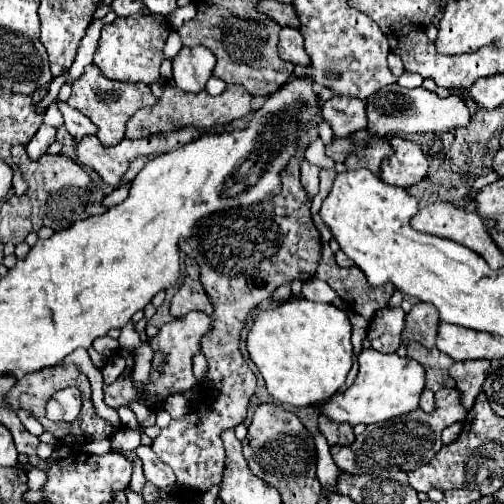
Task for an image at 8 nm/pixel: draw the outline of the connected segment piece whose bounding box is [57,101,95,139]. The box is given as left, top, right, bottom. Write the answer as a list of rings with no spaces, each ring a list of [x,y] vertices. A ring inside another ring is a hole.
[[[57,101],[57,107],[61,109],[63,113],[63,119],[65,119],[65,129],[75,137],[75,139],[81,139],[83,135],[95,135],[95,125],[75,107],[71,107],[69,103],[65,101]]]

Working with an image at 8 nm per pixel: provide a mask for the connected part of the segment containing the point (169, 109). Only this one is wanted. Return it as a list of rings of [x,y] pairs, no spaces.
[[[167,83],[163,95],[159,97],[159,101],[151,107],[143,107],[139,109],[127,123],[127,131],[125,137],[127,139],[141,139],[141,137],[149,137],[155,133],[167,133],[167,131],[177,131],[181,127],[203,127],[209,129],[213,125],[227,125],[235,119],[245,117],[247,113],[251,113],[251,95],[239,87],[239,85],[231,85],[229,89],[225,89],[221,95],[213,97],[207,91],[201,91],[199,95],[195,93],[185,93],[181,91],[175,83]]]

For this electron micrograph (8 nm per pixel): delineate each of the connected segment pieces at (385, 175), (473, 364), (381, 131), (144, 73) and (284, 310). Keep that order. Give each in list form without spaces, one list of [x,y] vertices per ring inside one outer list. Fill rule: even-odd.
[[[393,137],[389,143],[393,147],[393,155],[381,163],[381,179],[405,189],[421,183],[429,165],[421,147],[401,137]]]
[[[457,361],[449,375],[457,381],[457,389],[463,391],[463,407],[469,411],[481,393],[483,381],[489,371],[489,361]]]
[[[397,83],[383,87],[367,99],[367,131],[375,137],[385,135],[401,135],[401,133],[449,133],[459,127],[467,127],[471,121],[469,107],[459,99],[459,95],[449,95],[441,99],[435,91],[427,91],[423,87],[405,89]]]
[[[137,13],[131,17],[117,17],[111,25],[103,27],[93,63],[103,71],[107,79],[143,81],[151,85],[161,79],[159,67],[165,57],[163,45],[165,45],[167,35],[169,35],[169,23],[161,15]]]
[[[291,299],[257,315],[247,335],[247,349],[275,401],[293,407],[313,407],[327,403],[345,383],[353,365],[351,331],[347,313],[333,303]]]

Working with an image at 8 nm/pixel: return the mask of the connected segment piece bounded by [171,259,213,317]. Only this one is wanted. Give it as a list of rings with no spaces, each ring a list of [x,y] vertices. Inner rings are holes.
[[[187,259],[185,267],[185,279],[179,291],[171,299],[171,315],[183,317],[189,311],[203,311],[211,315],[211,299],[207,299],[207,293],[203,291],[203,285],[199,285],[199,265],[193,259]]]

